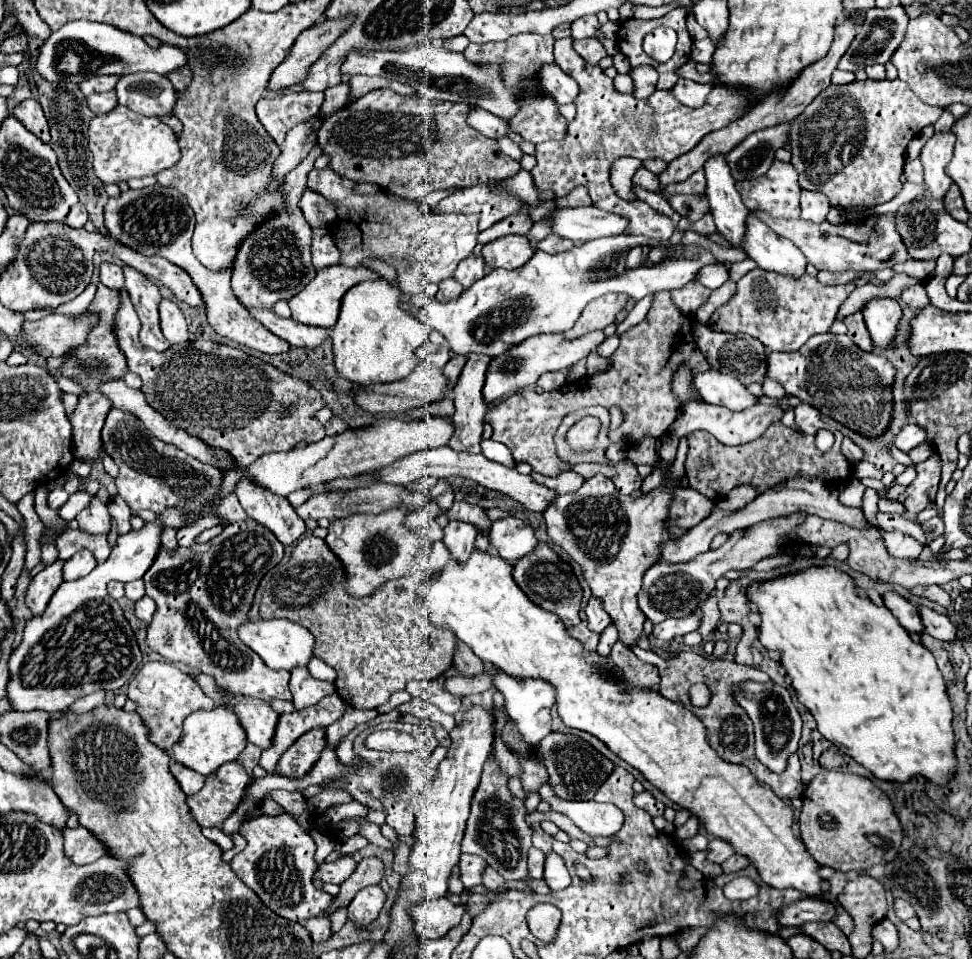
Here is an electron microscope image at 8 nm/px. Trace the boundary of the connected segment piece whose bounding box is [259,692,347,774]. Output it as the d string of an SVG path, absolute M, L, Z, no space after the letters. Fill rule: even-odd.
M333 692L333 694L325 696L321 702L317 702L315 706L295 710L291 714L281 714L277 734L275 734L275 746L261 754L259 764L269 774L276 774L277 760L281 758L283 750L287 750L301 734L305 734L313 728L325 730L329 724L337 722L343 716L345 708L347 708L347 704L343 702L343 698L339 698L339 694Z

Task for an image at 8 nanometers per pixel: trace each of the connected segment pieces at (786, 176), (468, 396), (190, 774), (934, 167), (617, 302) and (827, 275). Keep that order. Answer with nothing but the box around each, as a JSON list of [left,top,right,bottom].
[[737,160,799,218],[449,354,491,454],[169,762,205,794],[921,132,955,200],[563,294,629,340],[817,272,861,284]]

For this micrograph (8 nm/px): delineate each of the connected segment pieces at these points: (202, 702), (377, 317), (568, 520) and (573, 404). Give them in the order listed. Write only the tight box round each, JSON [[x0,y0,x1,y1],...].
[[127,660,215,750],[331,276,429,386],[543,474,675,646],[487,280,737,476]]

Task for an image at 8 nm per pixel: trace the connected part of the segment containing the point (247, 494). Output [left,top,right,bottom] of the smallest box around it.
[235,478,305,544]

